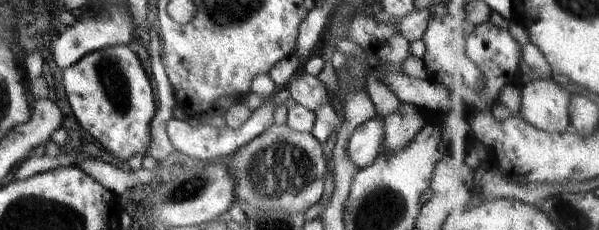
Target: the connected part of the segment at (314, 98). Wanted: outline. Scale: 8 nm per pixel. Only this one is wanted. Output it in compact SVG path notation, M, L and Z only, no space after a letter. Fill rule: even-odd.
M306 73L303 76L296 76L294 80L290 79L286 85L291 98L314 113L328 101L328 90L318 77Z

